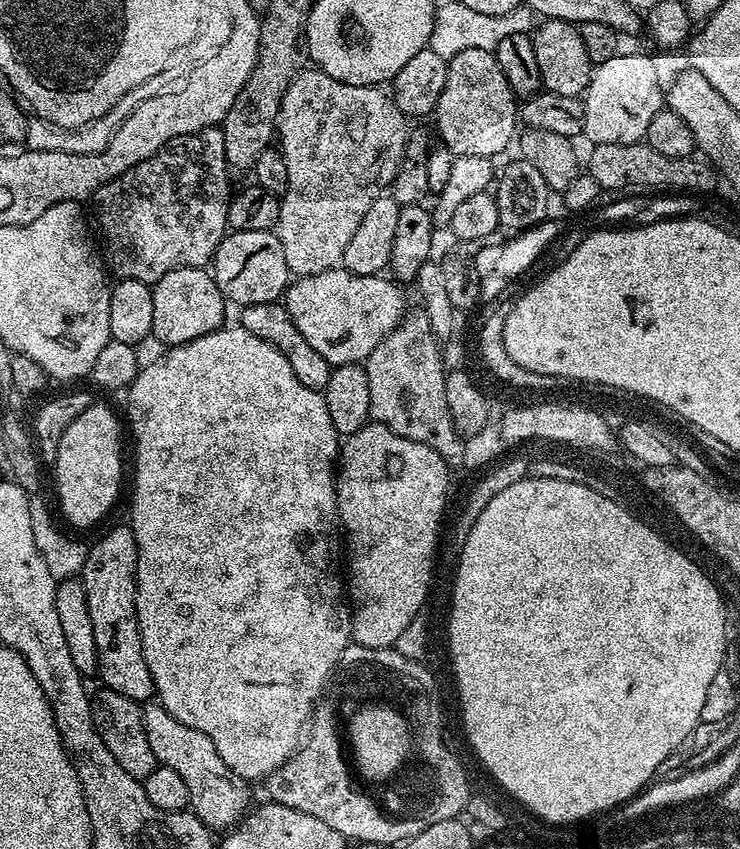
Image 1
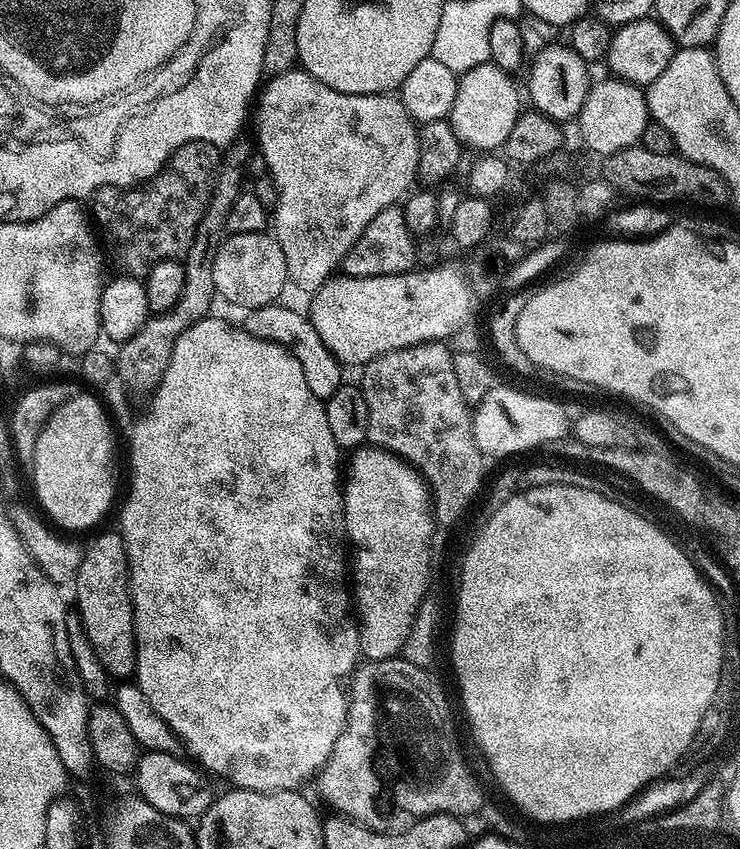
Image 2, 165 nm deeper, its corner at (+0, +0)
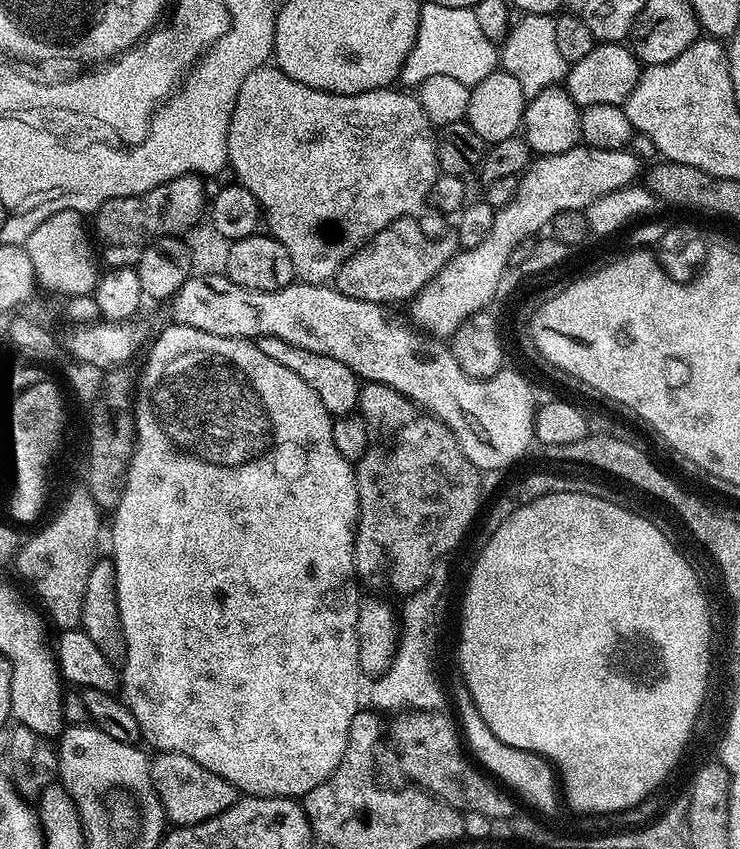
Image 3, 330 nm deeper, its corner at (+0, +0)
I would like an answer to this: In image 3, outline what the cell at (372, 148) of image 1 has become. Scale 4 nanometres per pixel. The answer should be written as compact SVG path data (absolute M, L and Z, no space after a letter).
M265 66L254 70L242 82L242 90L238 90L238 102L234 102L234 114L230 118L228 131L228 164L236 171L235 179L250 190L258 198L266 221L267 231L276 237L286 251L290 253L290 262L294 262L296 275L305 284L327 285L335 277L336 272L364 244L369 244L390 222L403 216L419 213L419 208L426 204L430 190L438 175L436 162L436 137L434 125L426 118L419 99L415 95L407 96L404 92L395 92L395 87L379 88L373 92L363 92L353 96L343 96L333 92L314 90L310 86L302 86L302 82L294 82L283 70L275 66Z

